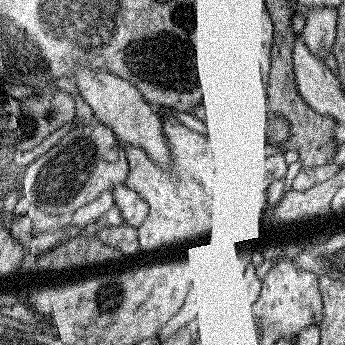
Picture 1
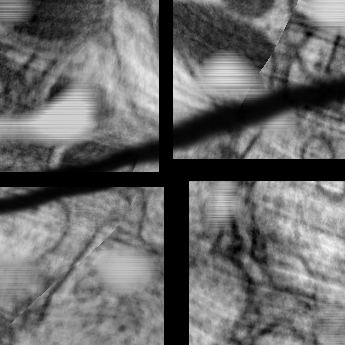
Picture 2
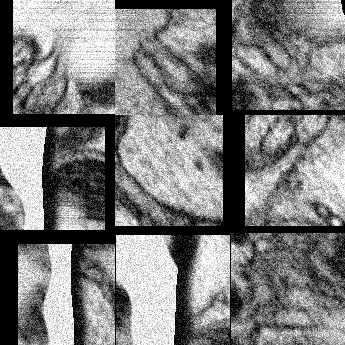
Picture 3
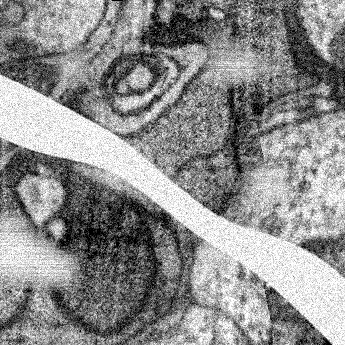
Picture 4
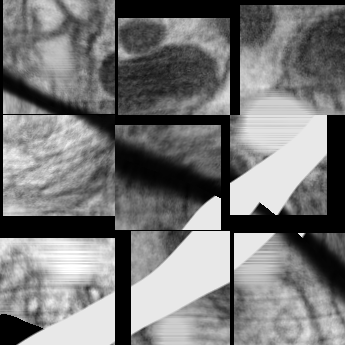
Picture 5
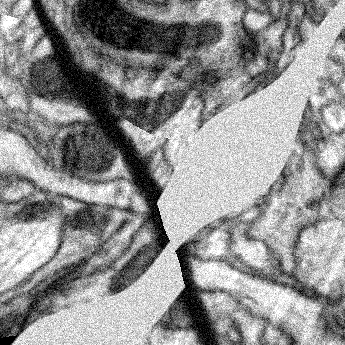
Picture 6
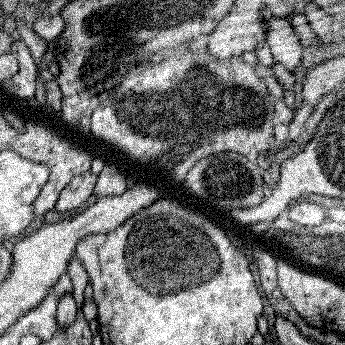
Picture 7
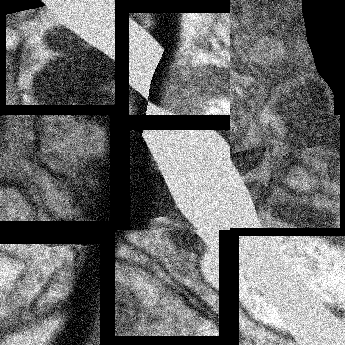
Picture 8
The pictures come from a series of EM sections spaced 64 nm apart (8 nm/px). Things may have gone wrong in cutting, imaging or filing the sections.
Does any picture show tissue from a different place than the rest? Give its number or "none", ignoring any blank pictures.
4

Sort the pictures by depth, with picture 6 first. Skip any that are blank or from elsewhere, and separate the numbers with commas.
6, 7, 8, 3, 5, 2, 1

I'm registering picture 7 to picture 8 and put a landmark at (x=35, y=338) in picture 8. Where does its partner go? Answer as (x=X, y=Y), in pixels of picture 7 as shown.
(x=43, y=251)

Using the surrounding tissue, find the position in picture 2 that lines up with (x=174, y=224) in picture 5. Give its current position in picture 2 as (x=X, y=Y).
(x=150, y=245)

